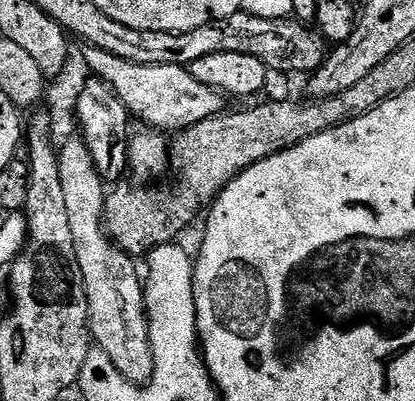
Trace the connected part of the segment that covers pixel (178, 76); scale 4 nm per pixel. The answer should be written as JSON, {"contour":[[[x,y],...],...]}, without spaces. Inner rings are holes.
{"contour":[[[85,46],[84,63],[91,74],[101,79],[126,105],[129,116],[133,120],[141,119],[143,126],[161,133],[179,133],[186,127],[198,125],[198,121],[206,121],[210,117],[221,114],[225,110],[226,96],[210,85],[202,85],[202,81],[194,81],[187,67],[178,65],[134,65],[134,61],[122,61],[122,57],[114,57],[106,53],[106,49]]]}

